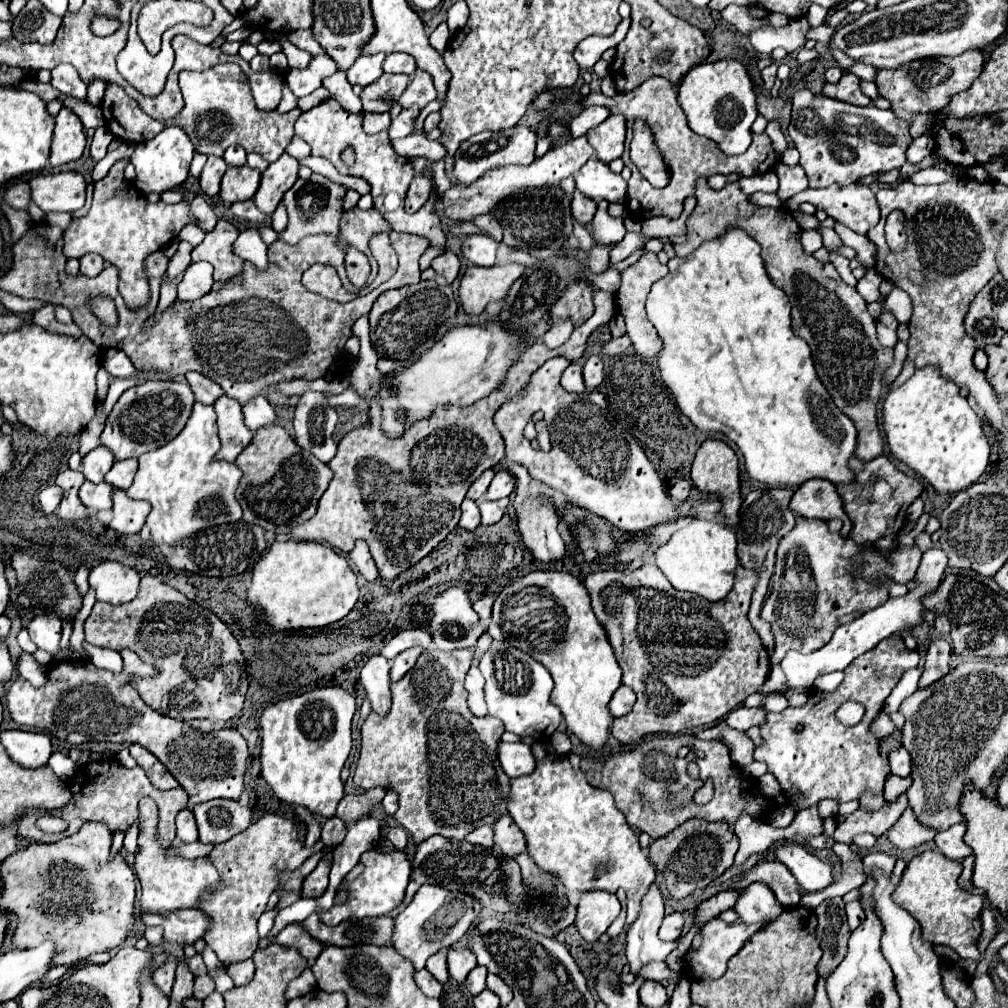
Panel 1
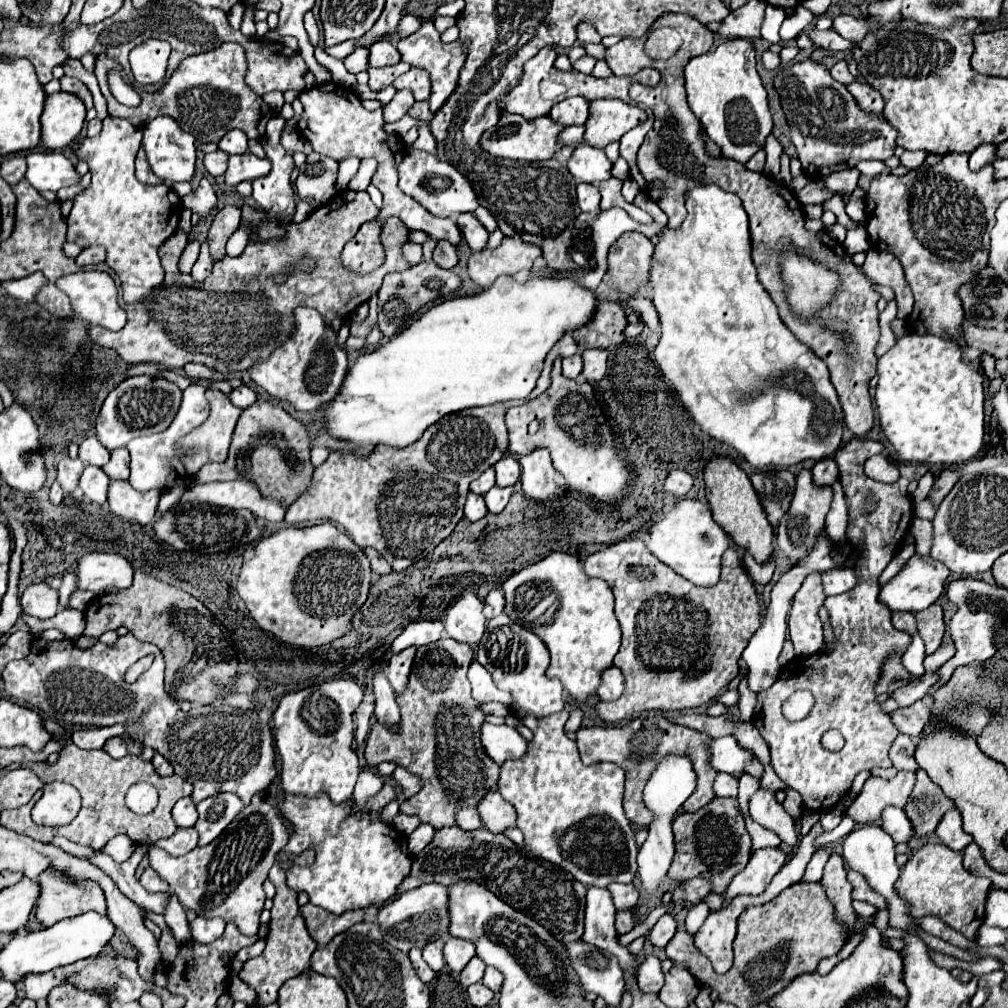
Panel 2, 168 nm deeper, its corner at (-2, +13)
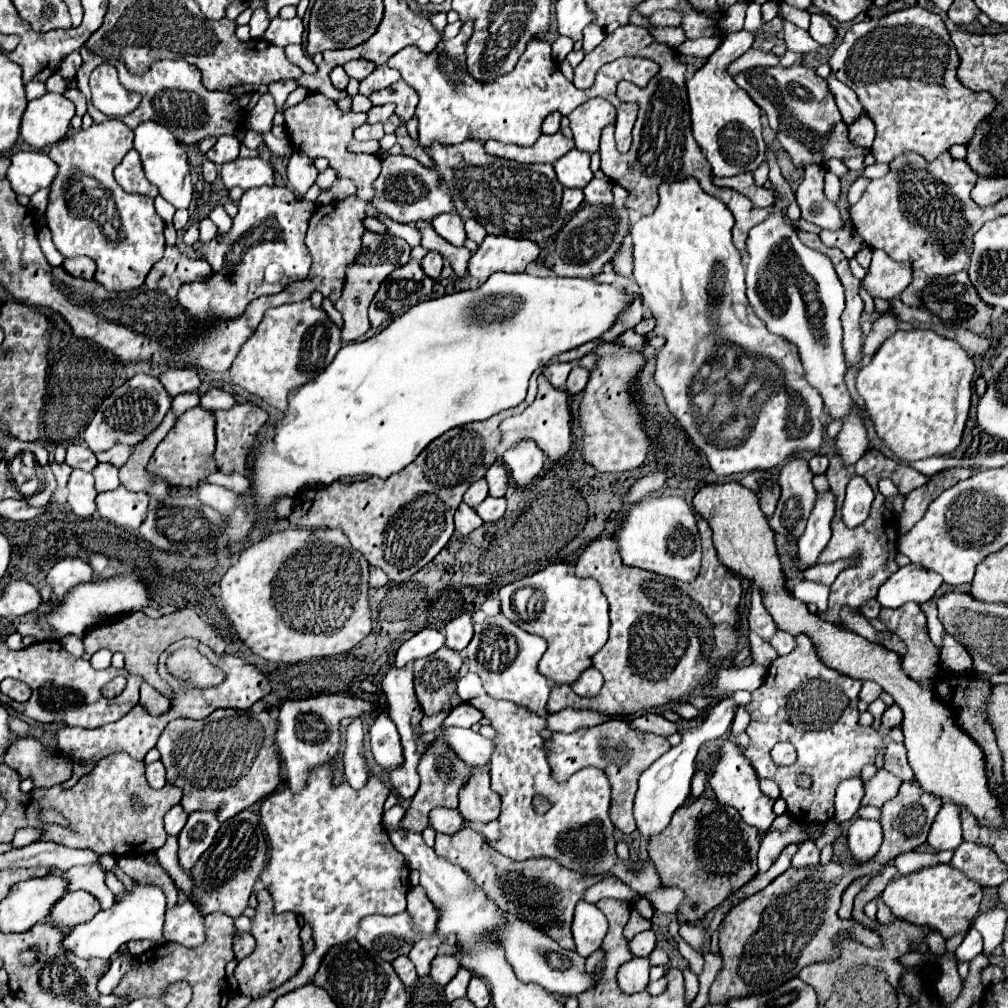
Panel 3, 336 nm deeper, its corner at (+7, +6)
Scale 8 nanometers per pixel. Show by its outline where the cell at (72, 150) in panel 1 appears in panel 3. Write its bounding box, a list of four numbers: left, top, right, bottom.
[20,92,74,150]

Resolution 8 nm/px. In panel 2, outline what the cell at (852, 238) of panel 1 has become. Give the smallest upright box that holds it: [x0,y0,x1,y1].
[819,169,860,203]

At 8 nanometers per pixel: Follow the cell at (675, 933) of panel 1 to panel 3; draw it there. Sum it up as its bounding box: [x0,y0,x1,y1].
[630,930,656,956]

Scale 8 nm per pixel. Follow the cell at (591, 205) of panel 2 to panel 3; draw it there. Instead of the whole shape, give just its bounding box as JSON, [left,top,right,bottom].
[562,188,584,214]

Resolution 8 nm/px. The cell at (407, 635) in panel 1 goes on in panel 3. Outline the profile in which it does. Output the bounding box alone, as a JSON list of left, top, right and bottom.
[396,628,444,668]

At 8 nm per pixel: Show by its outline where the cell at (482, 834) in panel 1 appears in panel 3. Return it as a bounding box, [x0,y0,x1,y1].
[430,808,464,834]

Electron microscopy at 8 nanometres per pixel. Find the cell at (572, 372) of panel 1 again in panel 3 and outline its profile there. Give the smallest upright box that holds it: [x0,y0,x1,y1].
[544,362,572,388]

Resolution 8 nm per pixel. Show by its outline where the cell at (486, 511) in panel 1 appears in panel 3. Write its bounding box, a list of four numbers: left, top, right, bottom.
[476,496,506,522]

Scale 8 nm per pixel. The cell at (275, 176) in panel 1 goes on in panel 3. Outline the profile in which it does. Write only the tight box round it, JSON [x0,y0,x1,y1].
[178,186,314,324]

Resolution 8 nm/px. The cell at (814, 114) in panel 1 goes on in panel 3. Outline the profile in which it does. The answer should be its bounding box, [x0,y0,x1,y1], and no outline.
[734,64,872,168]

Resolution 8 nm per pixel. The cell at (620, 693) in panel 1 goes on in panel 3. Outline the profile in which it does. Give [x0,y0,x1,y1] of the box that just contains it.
[572,668,604,698]

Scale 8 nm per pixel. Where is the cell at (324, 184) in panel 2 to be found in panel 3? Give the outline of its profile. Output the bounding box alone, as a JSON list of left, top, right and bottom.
[288,152,318,196]

